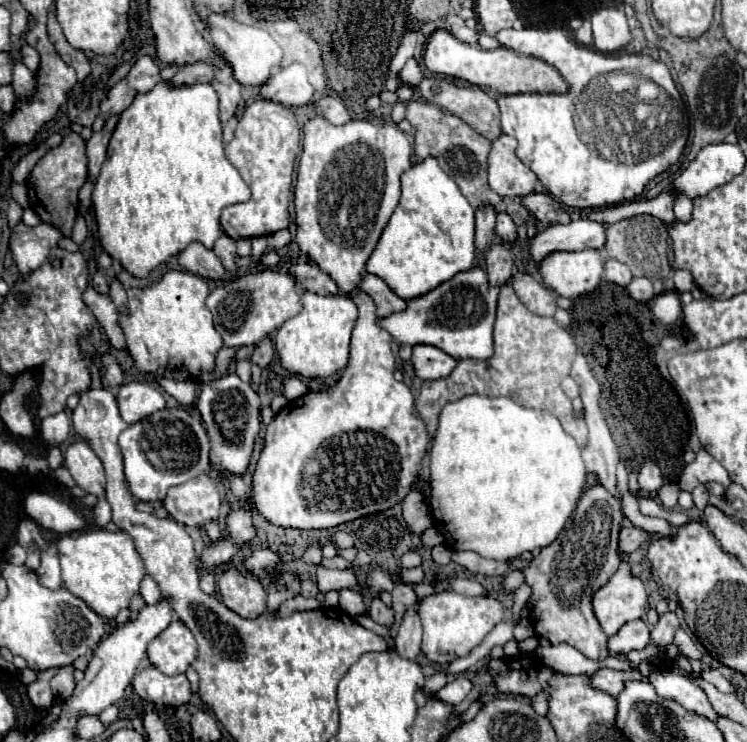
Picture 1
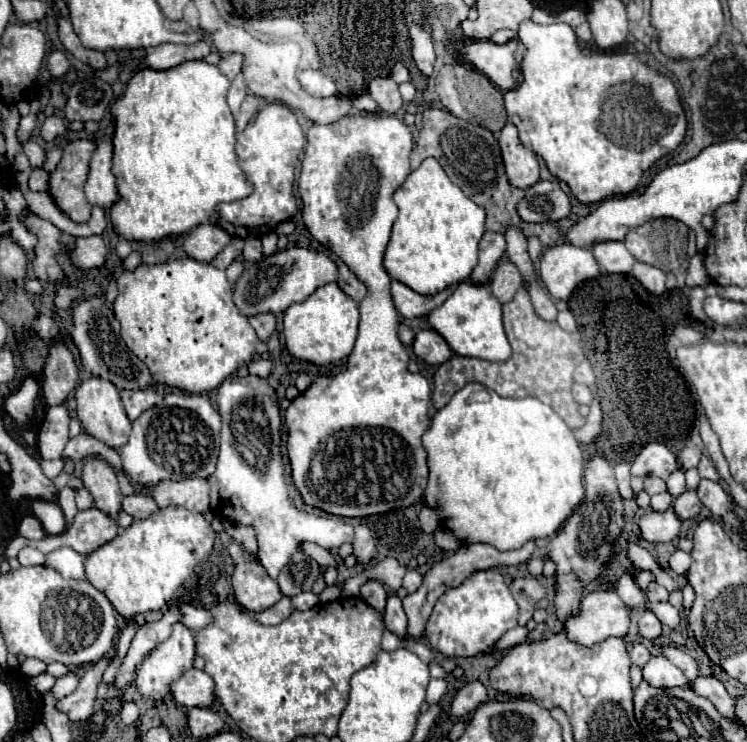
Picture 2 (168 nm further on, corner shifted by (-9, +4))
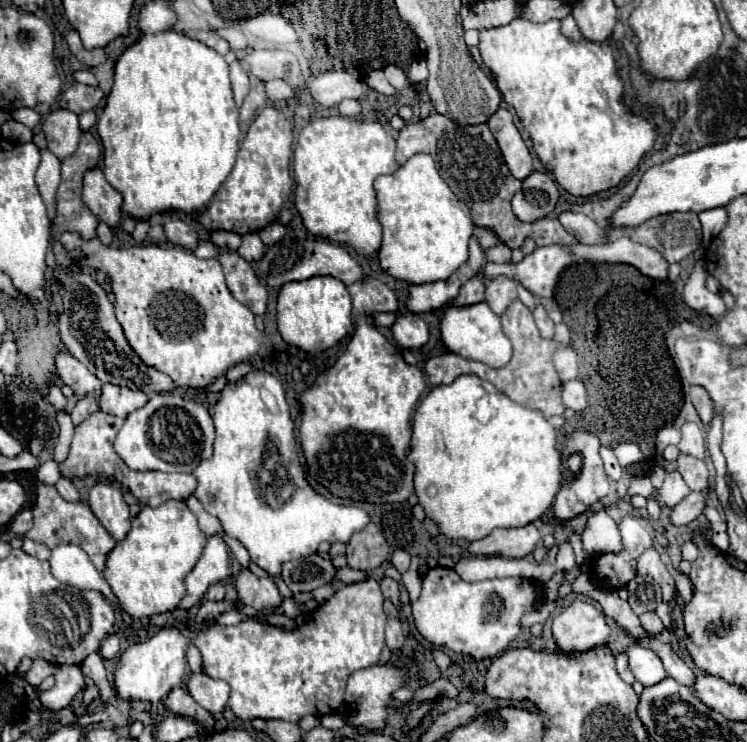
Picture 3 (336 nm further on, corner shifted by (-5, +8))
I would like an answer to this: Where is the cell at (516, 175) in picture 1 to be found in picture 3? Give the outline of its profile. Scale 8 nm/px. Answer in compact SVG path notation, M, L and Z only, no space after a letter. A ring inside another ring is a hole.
M499 107L487 121L493 137L499 143L499 149L505 157L505 163L511 171L511 175L515 179L525 179L531 171L533 171L533 163L531 163L531 153L525 145L525 141L521 139L515 123L513 123L513 115L507 107Z

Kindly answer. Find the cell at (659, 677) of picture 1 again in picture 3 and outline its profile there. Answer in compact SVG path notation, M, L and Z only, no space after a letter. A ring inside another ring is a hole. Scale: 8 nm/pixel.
M629 645L625 649L625 655L629 657L629 669L633 671L635 679L643 685L643 687L649 687L649 685L655 685L659 683L661 679L667 677L663 665L661 665L661 659L649 651L649 649L643 649L639 645Z

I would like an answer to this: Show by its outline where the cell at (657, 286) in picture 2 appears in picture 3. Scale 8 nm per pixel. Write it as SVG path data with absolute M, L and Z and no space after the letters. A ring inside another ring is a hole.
M621 235L605 245L571 245L565 247L569 253L573 253L577 259L593 261L593 263L629 263L637 267L643 275L653 279L667 279L669 263L665 257L647 245L635 243L629 237Z

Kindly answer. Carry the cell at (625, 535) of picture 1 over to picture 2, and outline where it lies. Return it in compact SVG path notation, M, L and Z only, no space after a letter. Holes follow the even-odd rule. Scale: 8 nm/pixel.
M667 509L663 513L645 513L639 517L639 529L641 537L649 543L663 543L663 541L673 541L679 537L681 521L677 519L673 509Z

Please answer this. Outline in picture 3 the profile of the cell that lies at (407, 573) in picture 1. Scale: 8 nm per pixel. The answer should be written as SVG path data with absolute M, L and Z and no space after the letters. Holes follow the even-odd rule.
M395 551L393 557L391 557L391 565L399 571L399 573L405 573L409 569L409 555L405 551Z

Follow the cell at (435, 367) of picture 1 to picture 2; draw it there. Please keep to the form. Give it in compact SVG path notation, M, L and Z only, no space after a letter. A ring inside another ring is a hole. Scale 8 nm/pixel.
M423 329L415 335L413 351L429 365L441 365L443 361L449 361L453 357L453 351L447 341L433 329Z

